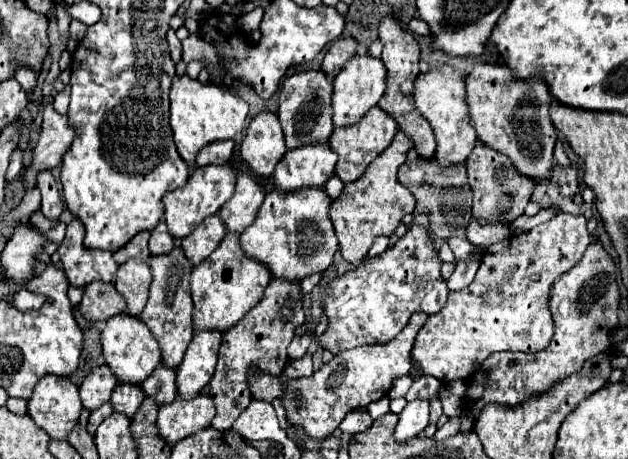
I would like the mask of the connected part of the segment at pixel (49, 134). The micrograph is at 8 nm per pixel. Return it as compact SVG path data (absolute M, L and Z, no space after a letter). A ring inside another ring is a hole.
M47 105L43 111L43 131L33 149L31 165L25 167L21 181L23 189L33 189L37 185L37 175L43 169L53 169L61 163L63 153L73 141L73 129L67 123L65 115L59 115L53 105Z

